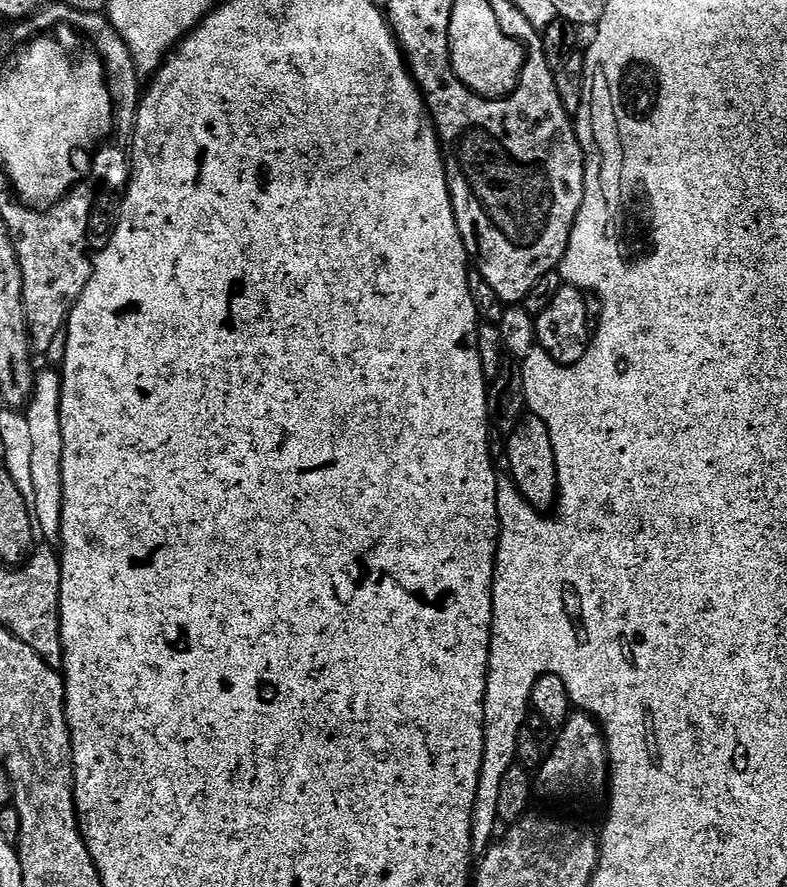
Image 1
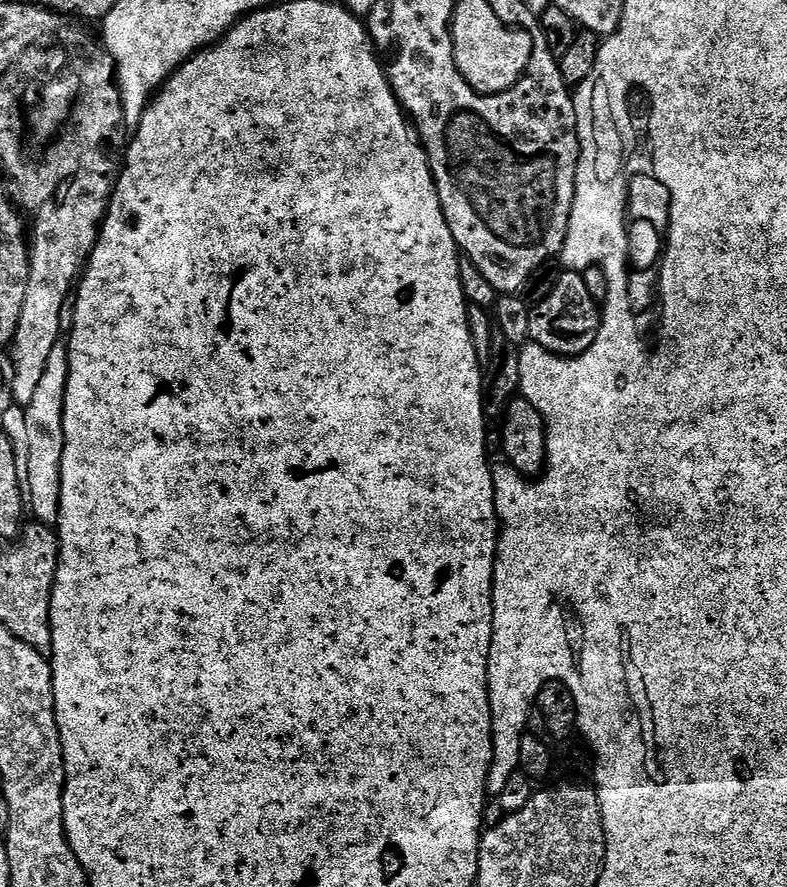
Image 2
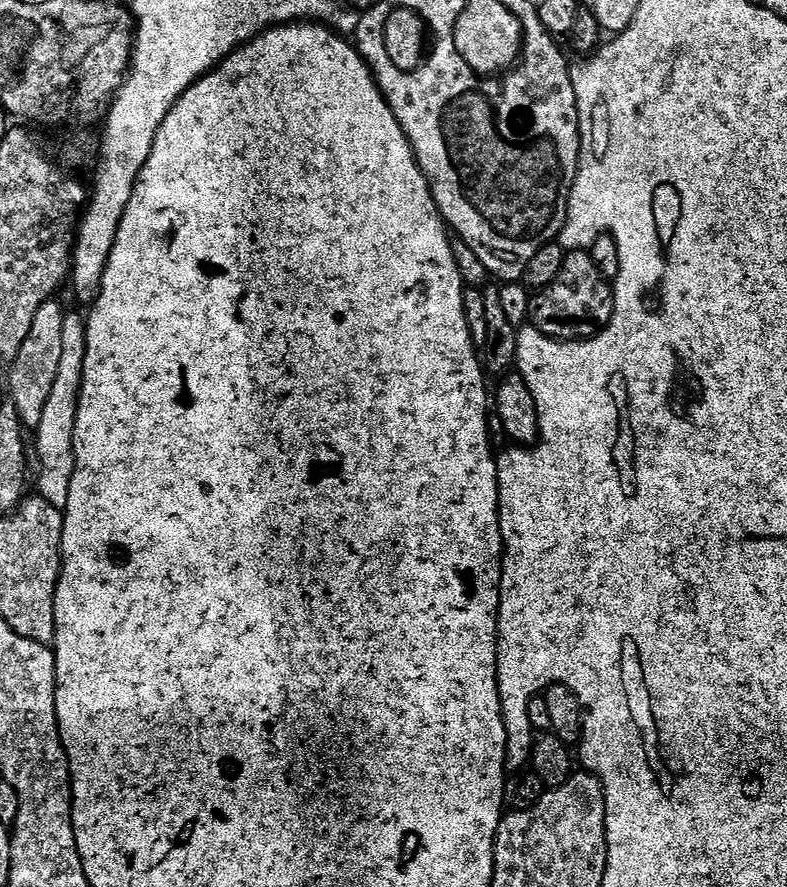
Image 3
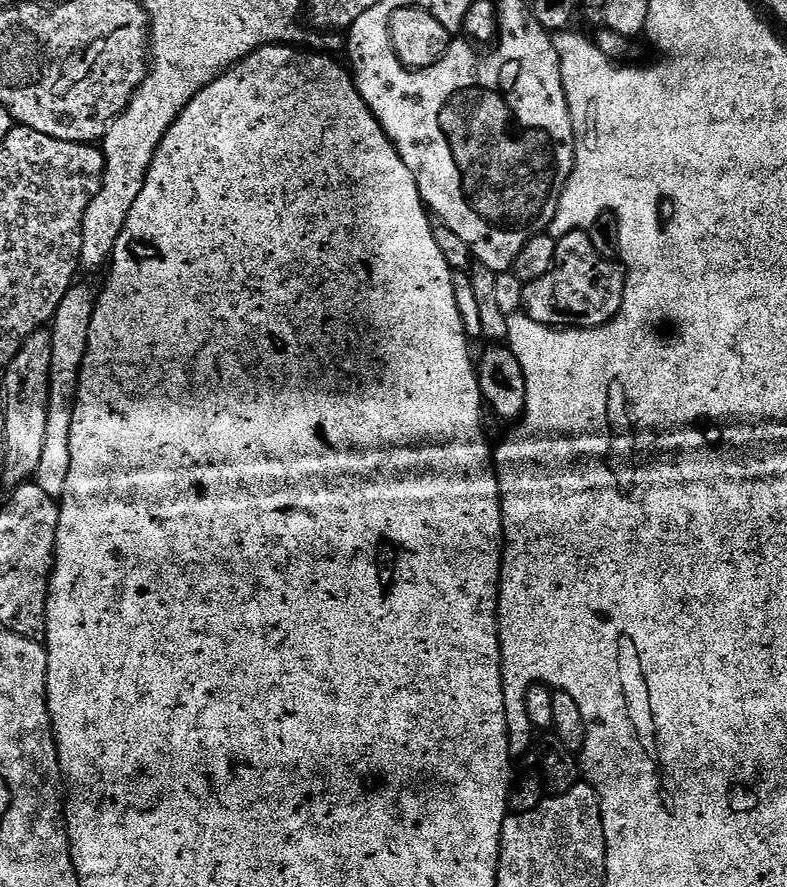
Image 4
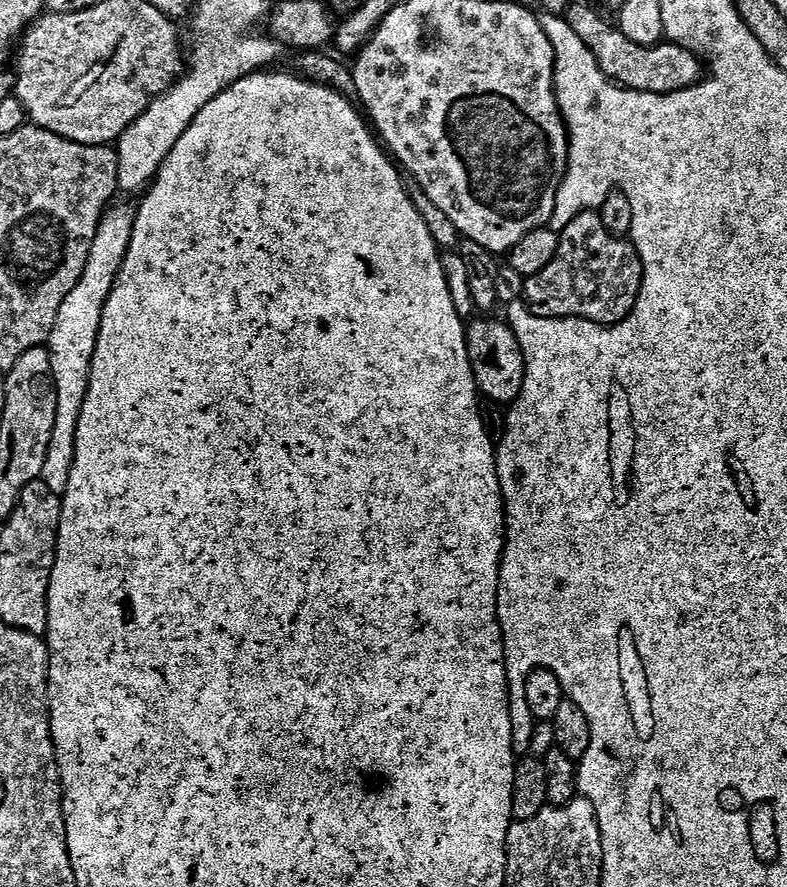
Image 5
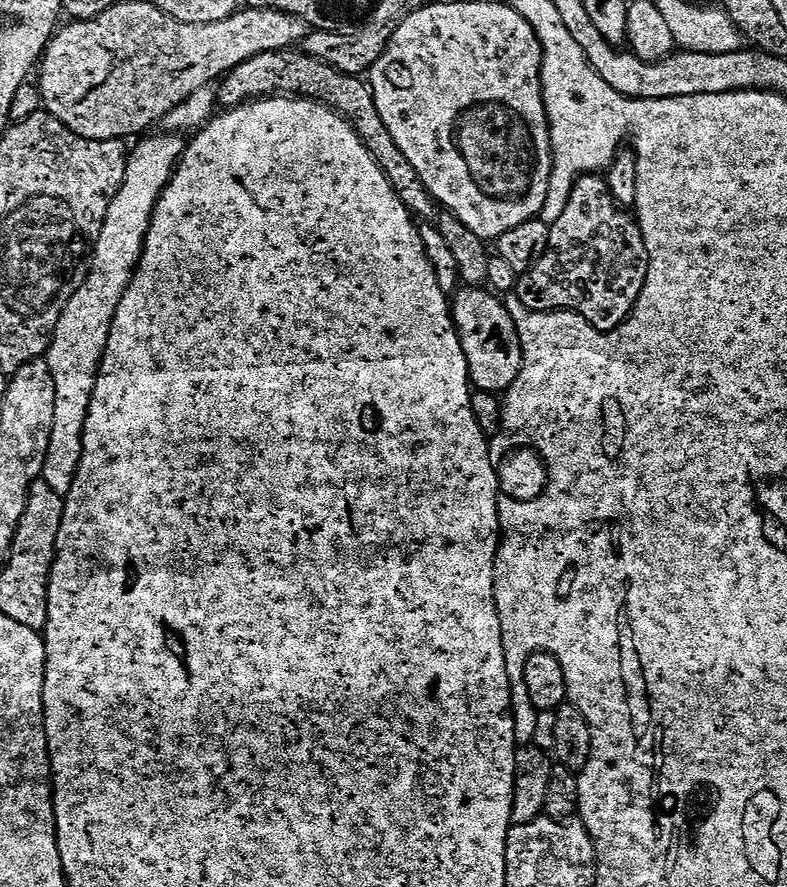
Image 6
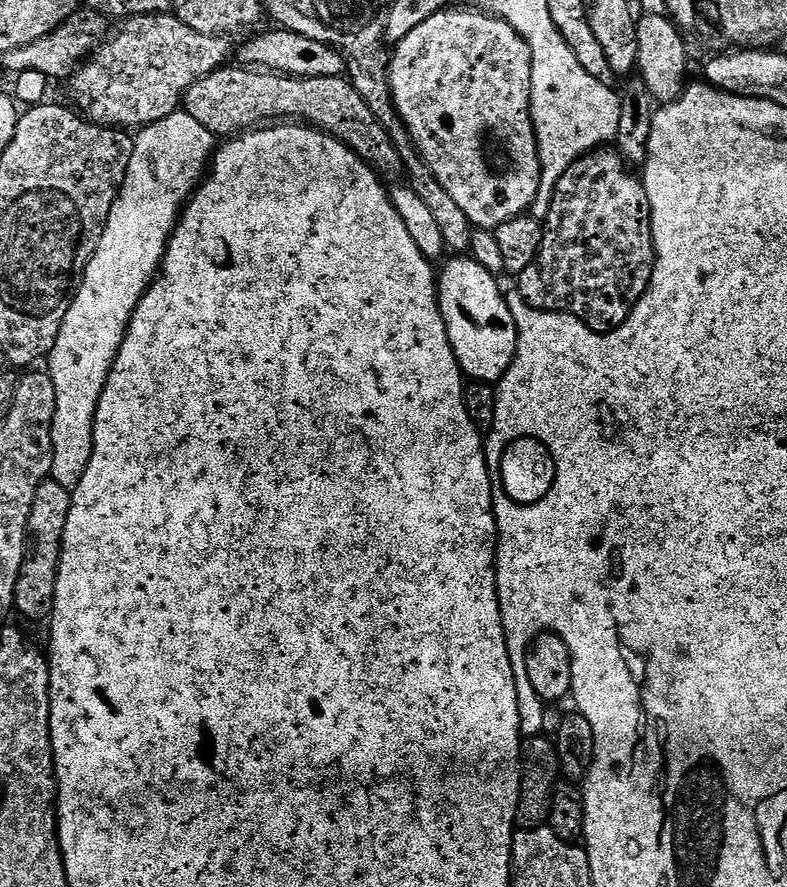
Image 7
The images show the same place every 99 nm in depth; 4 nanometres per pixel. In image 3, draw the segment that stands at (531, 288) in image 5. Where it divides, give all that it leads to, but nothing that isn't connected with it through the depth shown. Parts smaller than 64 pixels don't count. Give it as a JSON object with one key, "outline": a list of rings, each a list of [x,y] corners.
{"outline":[[[572,250],[565,255],[562,270],[558,270],[558,278],[554,278],[549,288],[532,296],[532,304],[528,307],[528,320],[531,327],[537,328],[544,336],[550,336],[554,340],[566,340],[577,334],[587,333],[584,332],[587,328],[592,328],[591,330],[603,328],[612,316],[613,299],[613,285],[599,272],[589,253],[584,250]]]}

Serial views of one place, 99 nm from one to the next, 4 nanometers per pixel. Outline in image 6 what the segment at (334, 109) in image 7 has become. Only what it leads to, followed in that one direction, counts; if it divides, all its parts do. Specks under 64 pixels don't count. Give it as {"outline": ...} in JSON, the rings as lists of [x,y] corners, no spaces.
{"outline":[[[289,50],[258,54],[242,62],[218,84],[218,100],[221,105],[224,104],[225,109],[236,108],[239,104],[246,104],[250,100],[262,100],[265,96],[299,96],[305,100],[317,100],[320,104],[328,104],[336,109],[352,123],[356,133],[362,138],[366,150],[370,150],[374,162],[382,166],[398,198],[402,198],[402,202],[413,217],[424,222],[437,219],[436,201],[426,190],[422,178],[418,178],[418,170],[414,170],[406,154],[398,150],[398,142],[394,142],[390,130],[386,130],[386,122],[382,122],[382,114],[378,114],[378,106],[374,106],[371,87],[361,77],[342,74],[334,70],[334,66],[326,66],[326,62],[318,58],[310,58],[302,50]]]}

